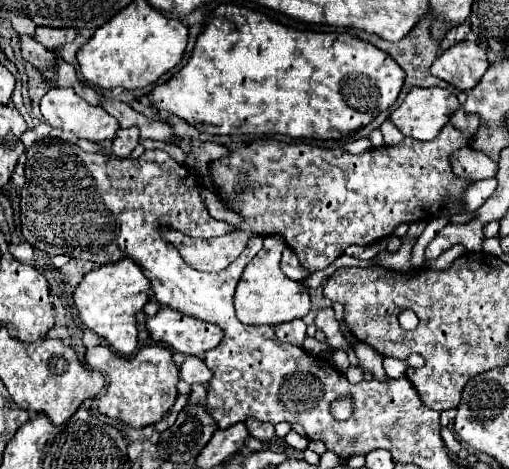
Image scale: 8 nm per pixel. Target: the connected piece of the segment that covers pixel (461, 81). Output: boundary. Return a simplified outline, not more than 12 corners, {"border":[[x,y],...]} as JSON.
{"border":[[463,40],[437,56],[431,74],[471,90],[487,68],[487,52]]}

